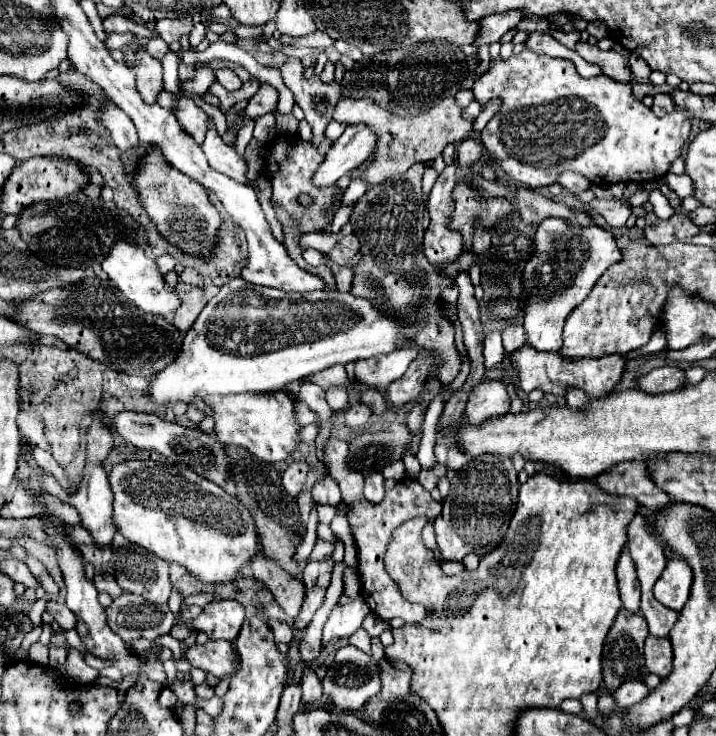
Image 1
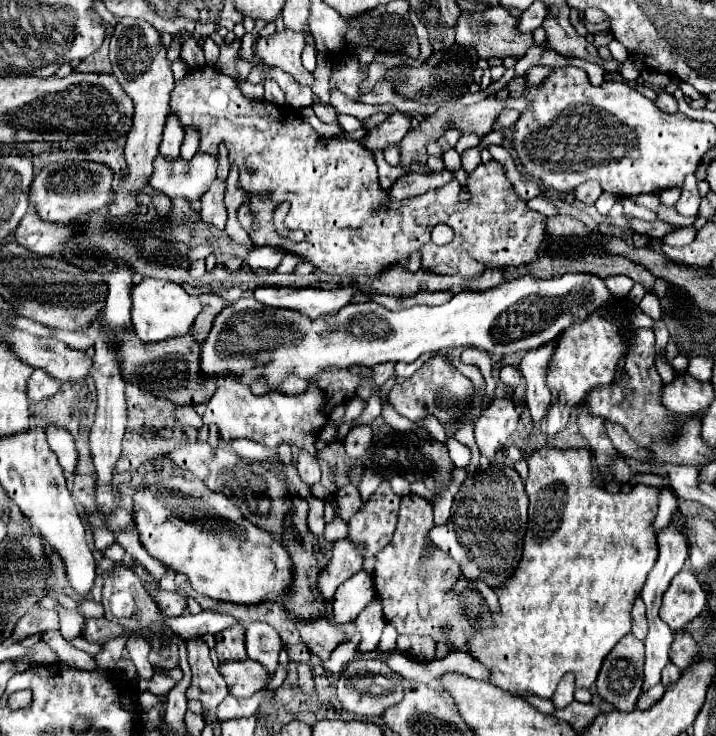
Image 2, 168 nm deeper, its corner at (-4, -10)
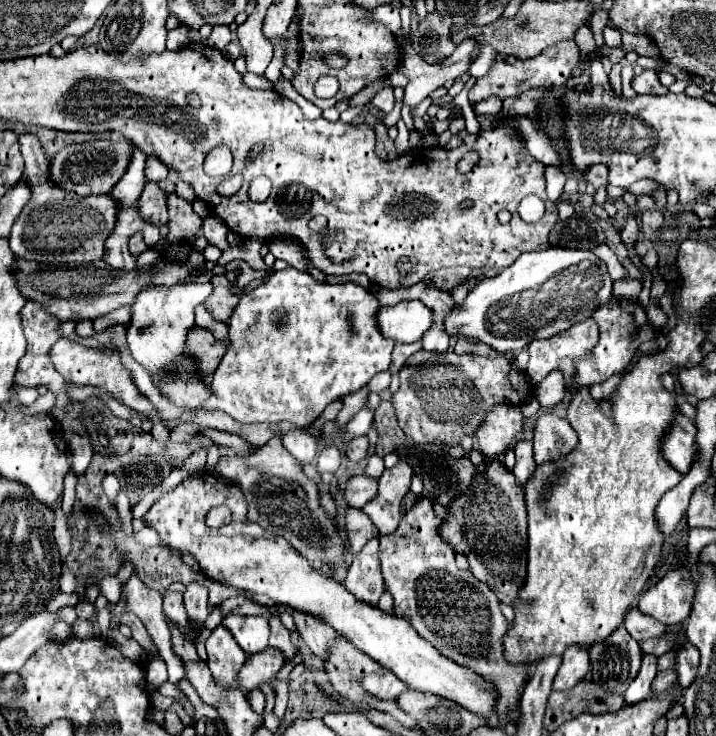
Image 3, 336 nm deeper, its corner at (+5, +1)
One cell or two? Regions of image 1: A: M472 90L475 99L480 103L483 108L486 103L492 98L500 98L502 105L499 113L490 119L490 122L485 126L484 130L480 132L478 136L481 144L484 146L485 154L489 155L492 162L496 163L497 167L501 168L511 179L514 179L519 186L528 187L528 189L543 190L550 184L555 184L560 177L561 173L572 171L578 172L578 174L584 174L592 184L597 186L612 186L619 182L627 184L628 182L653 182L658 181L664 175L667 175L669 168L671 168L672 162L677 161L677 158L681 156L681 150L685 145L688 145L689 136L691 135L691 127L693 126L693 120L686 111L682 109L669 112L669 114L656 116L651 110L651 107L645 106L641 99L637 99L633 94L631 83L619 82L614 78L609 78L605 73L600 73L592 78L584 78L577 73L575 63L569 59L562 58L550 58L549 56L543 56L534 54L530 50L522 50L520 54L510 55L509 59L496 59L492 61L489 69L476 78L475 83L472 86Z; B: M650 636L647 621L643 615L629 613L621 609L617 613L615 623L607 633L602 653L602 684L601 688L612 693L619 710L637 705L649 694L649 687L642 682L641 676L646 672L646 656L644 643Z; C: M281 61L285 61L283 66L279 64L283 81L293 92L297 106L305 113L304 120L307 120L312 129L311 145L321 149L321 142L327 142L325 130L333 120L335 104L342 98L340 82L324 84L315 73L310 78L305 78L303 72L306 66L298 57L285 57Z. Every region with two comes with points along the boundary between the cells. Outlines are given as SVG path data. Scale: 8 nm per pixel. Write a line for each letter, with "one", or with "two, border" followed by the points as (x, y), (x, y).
A: one
B: two, border (640, 678), (636, 677), (626, 681), (612, 693)
C: one

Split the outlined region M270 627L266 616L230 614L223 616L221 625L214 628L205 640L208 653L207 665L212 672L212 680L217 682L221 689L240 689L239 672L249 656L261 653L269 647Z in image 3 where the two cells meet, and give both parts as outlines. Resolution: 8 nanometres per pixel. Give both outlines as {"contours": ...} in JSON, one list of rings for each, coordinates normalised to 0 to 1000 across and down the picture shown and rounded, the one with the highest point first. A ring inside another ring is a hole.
{"contours":[[[[321,834],[311,837],[310,848],[346,891],[376,879],[377,852],[372,837]]],[[[311,848],[304,849],[292,860],[286,876],[296,924],[303,927],[309,936],[339,938],[334,927],[334,913],[348,891],[335,876],[330,875],[324,860],[320,860]]]]}

